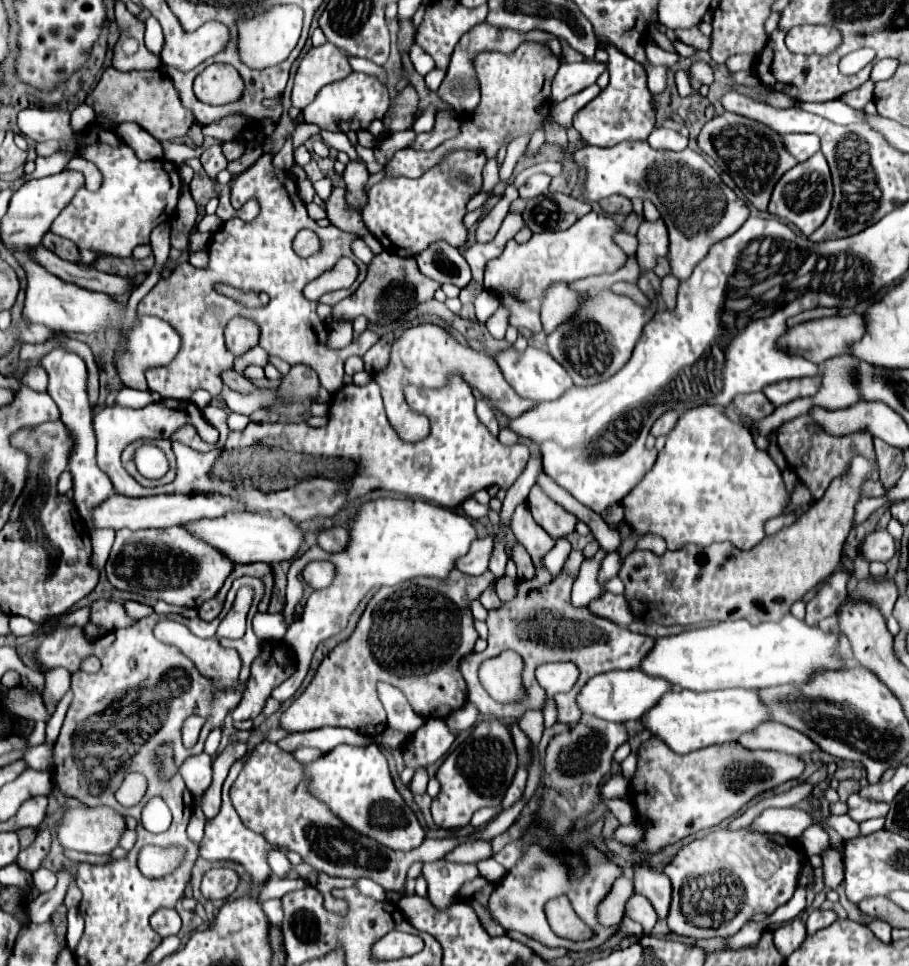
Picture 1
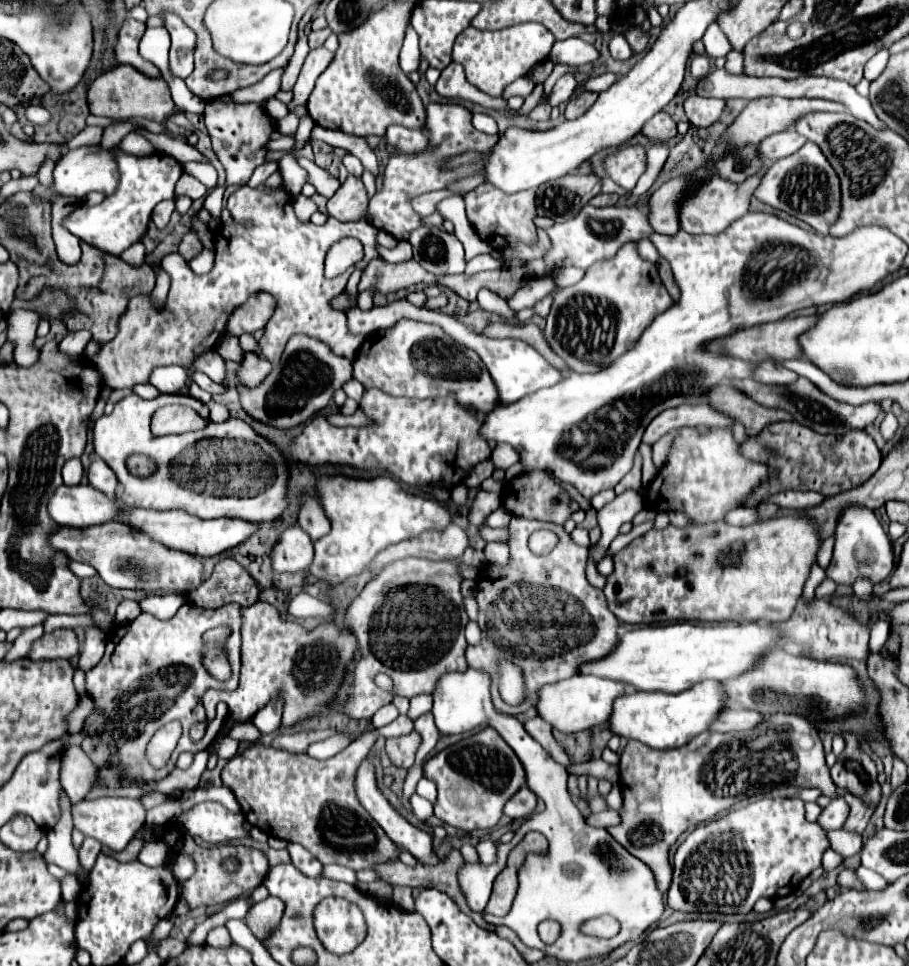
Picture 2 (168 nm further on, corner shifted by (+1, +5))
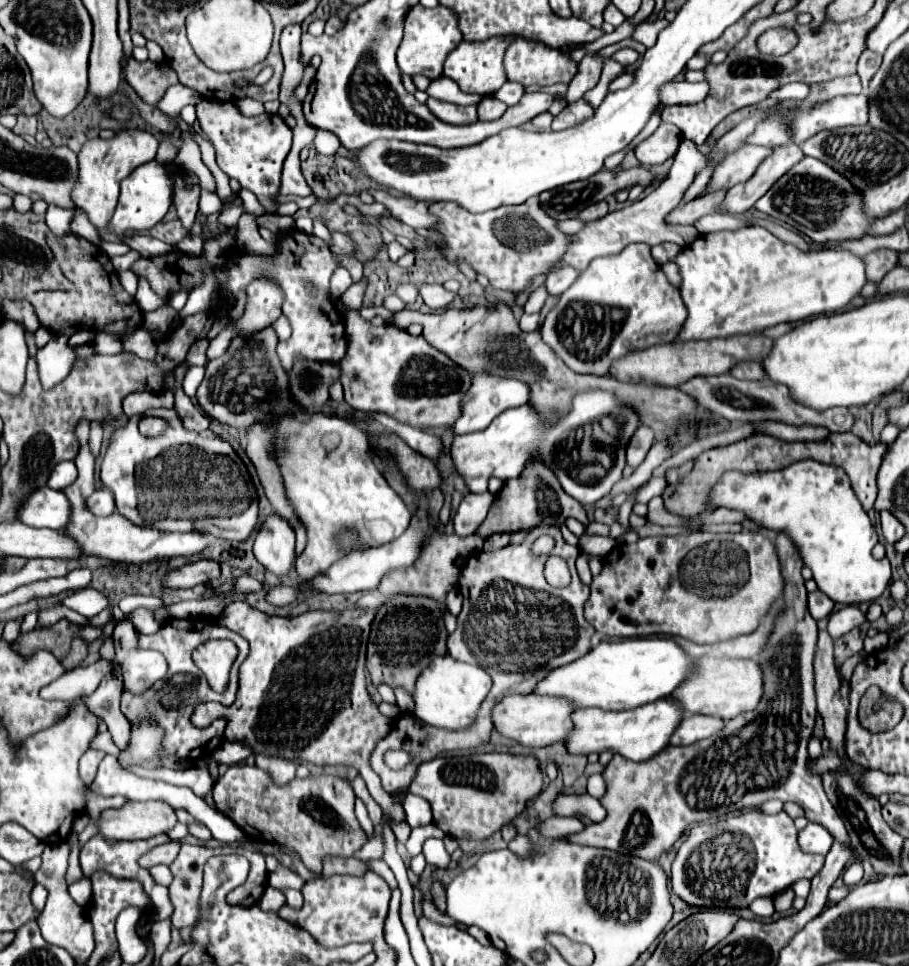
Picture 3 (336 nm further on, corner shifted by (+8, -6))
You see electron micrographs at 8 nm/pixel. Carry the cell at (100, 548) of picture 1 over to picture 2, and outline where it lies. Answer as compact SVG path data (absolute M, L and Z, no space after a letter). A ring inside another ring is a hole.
M71 562L70 569L72 569L72 572L76 573L80 579L84 579L84 577L94 577L94 575L96 575L96 569L94 569L92 565L88 565L88 563Z

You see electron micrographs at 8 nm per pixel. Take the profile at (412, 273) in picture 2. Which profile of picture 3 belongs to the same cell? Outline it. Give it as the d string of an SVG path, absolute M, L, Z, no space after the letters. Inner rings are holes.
M357 282L357 284L353 284L353 286L339 298L339 302L341 302L347 310L359 310L359 308L361 308L363 292L365 292L365 282Z

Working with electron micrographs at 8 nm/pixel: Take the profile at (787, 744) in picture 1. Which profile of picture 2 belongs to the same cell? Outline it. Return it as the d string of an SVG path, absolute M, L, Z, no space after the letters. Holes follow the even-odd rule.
M726 709L718 721L714 721L712 731L718 733L732 733L732 731L752 731L756 729L766 717L758 711L750 709Z

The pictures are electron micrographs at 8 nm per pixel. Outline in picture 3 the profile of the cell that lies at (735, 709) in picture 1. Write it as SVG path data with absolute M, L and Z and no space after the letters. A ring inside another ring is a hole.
M663 698L633 710L623 710L623 712L607 712L599 708L585 708L585 710L575 710L571 714L573 728L565 738L565 748L569 754L585 754L589 756L591 752L613 752L621 754L629 760L641 762L649 760L657 752L661 752L667 746L667 740L671 738L671 732L675 730L675 724L683 718L681 706L673 698Z

